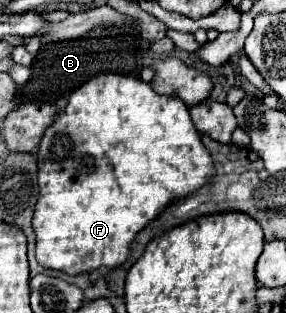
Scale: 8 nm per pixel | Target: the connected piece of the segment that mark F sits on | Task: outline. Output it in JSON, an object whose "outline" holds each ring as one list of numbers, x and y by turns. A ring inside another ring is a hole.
{"outline":[[99,74,99,76,91,78,89,82,85,82,81,88,77,88,69,96,67,108,59,114,55,124,49,126,49,130,45,130,45,134,41,138,39,154,37,154,37,168,39,168,39,190,41,190,37,206,35,206,35,216,33,216,33,228,37,234,37,262,45,268,61,270,69,276,77,276,77,274,97,270,101,266,107,266,107,268,121,266,131,256,131,244,133,244,135,236,145,226,149,226,171,202,193,194,195,190,199,190,201,186,205,186,209,182,209,178,213,174,213,160,201,142,201,134,193,126,189,108,179,98,155,94,151,84,147,84,139,78,133,78,133,76]]}

